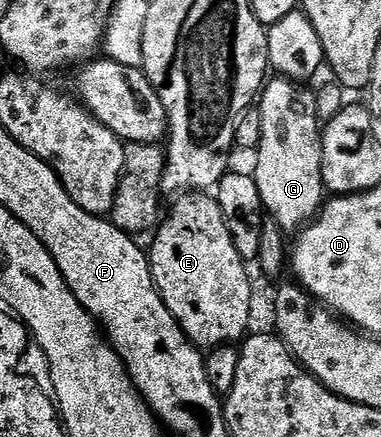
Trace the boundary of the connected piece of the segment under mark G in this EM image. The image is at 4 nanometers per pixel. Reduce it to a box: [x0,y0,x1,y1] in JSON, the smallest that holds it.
[251,78,327,234]

